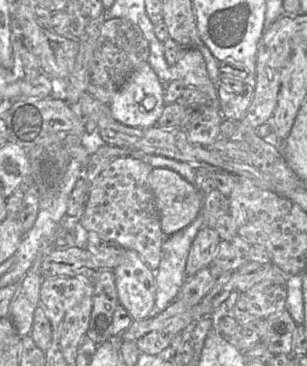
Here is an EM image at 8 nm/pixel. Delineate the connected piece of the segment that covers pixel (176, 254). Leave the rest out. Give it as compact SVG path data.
M200 210L188 226L164 239L160 265L154 271L157 291L150 317L160 314L178 296L181 286L187 279L185 267L190 247L202 227L204 217Z

